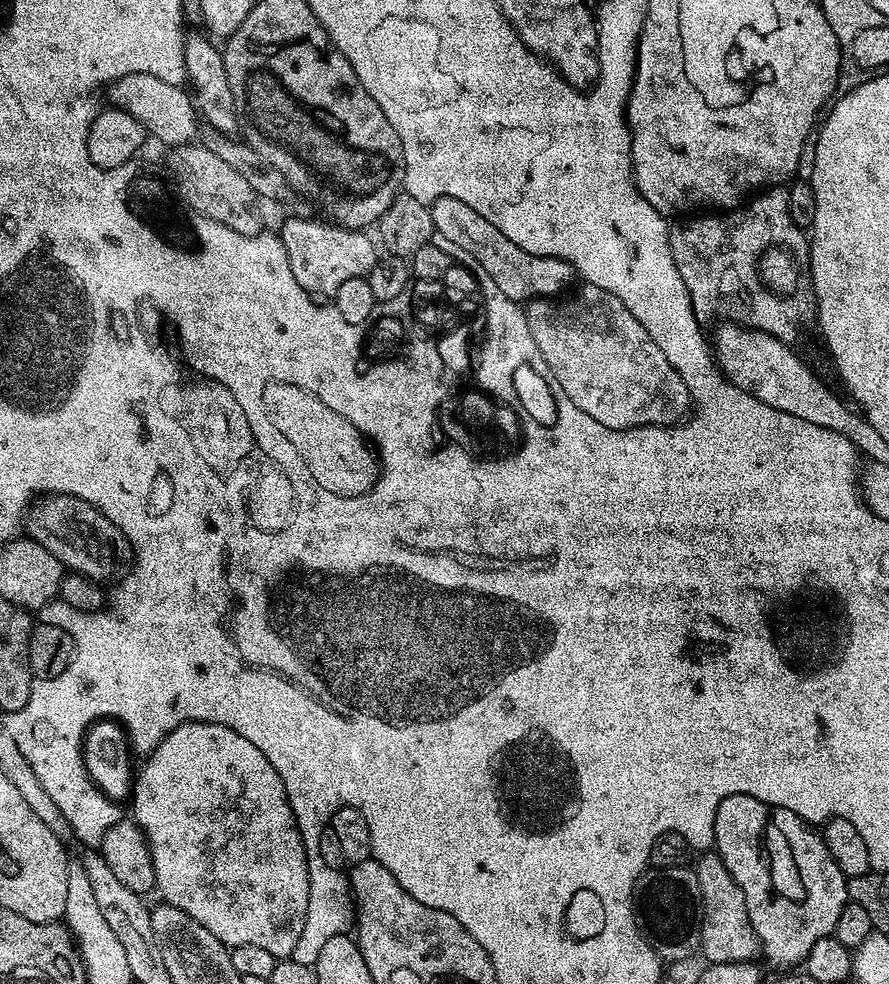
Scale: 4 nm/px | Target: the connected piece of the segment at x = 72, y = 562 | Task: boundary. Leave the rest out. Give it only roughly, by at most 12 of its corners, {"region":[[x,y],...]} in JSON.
{"region":[[45,494],[27,539],[69,573],[110,579],[128,539],[91,500]]}

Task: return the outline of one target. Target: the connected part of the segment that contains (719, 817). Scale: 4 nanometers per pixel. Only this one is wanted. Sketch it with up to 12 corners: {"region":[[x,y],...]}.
{"region":[[746,794],[716,855],[746,894],[763,959],[803,965],[848,881],[823,835]]}

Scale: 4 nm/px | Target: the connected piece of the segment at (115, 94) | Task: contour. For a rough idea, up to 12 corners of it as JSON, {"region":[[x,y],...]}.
{"region":[[128,74],[107,89],[167,146],[197,139],[193,97],[163,75]]}

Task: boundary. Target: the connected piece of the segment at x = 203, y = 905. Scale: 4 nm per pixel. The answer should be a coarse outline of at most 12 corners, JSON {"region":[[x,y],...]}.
{"region":[[190,722],[139,765],[157,893],[291,957],[308,854],[270,758]]}

